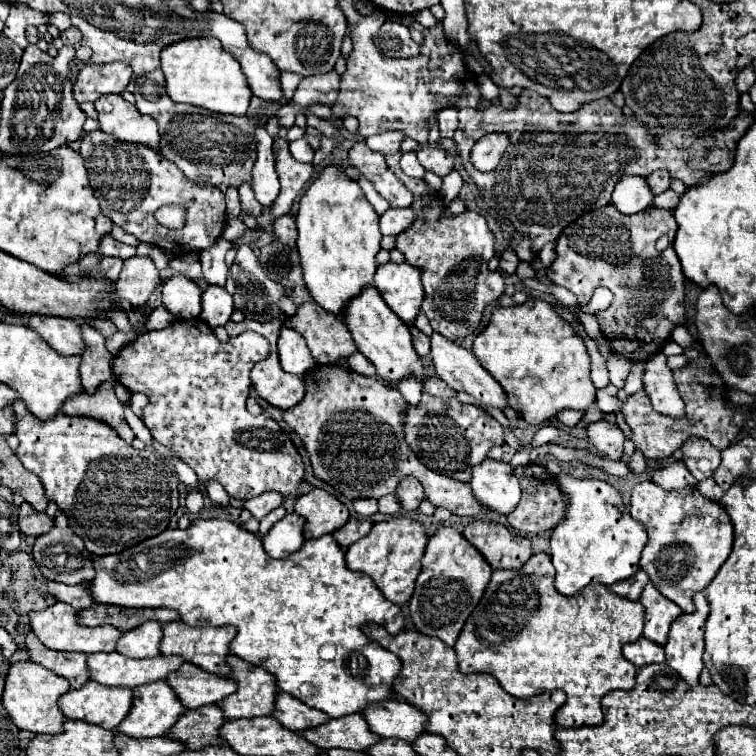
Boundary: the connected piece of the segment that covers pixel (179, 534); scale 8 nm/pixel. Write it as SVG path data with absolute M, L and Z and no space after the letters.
M196 519L184 531L166 529L116 555L100 557L94 561L94 569L92 597L98 603L120 607L168 607L178 611L186 625L238 627L230 653L264 667L276 677L282 691L334 719L360 713L372 703L388 701L392 697L394 677L402 671L402 663L394 653L362 633L362 625L370 621L392 631L404 631L406 621L402 607L386 601L376 583L364 573L348 569L344 549L332 535L308 539L300 551L286 559L272 559L256 533L224 519Z

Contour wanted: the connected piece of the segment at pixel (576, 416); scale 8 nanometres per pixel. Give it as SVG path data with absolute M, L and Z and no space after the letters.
M564 409L564 411L558 411L556 419L562 421L566 427L574 427L580 419L582 419L582 411L574 411L574 409Z

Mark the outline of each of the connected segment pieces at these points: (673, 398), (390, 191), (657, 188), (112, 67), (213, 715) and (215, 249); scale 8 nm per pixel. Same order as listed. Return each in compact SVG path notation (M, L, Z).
M660 351L660 355L652 355L646 365L646 375L644 375L644 387L646 393L654 405L654 409L662 415L668 417L683 417L685 414L685 404L674 385L672 379L672 369L666 363L666 355Z
M364 141L354 143L348 153L350 163L360 169L360 173L372 181L376 191L390 203L390 207L410 207L412 193L402 185L402 181L388 169L382 153L376 153L366 147Z
M654 171L652 175L648 175L646 181L648 181L648 185L652 187L652 193L658 195L658 193L662 193L662 191L666 191L666 189L670 187L672 177L668 175L668 171Z
M86 63L84 69L80 69L76 79L76 95L74 99L78 103L84 101L96 101L102 95L110 93L122 93L126 85L132 79L132 69L128 63Z
M204 705L192 711L186 711L172 731L168 733L172 739L178 739L188 745L188 749L202 749L208 745L220 745L228 743L222 739L220 727L226 723L224 711L220 705Z
M218 239L212 247L208 247L200 253L202 275L204 275L206 283L212 283L212 285L224 285L226 283L228 267L224 263L224 255L230 247L232 247L232 243L224 241L224 239Z

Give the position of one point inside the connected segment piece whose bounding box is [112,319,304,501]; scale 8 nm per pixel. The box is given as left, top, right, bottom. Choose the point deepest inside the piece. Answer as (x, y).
(213, 432)

